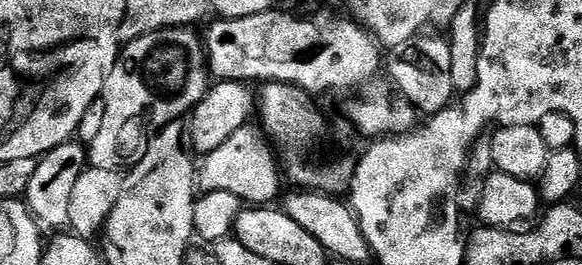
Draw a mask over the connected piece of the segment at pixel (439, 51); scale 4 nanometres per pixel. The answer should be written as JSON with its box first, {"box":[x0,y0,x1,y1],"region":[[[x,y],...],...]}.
{"box":[386,34,454,114],"region":[[[421,34],[401,44],[395,54],[386,60],[386,70],[400,87],[399,95],[407,100],[417,113],[435,114],[449,107],[454,100],[454,83],[450,76],[449,41],[440,34]]]}

